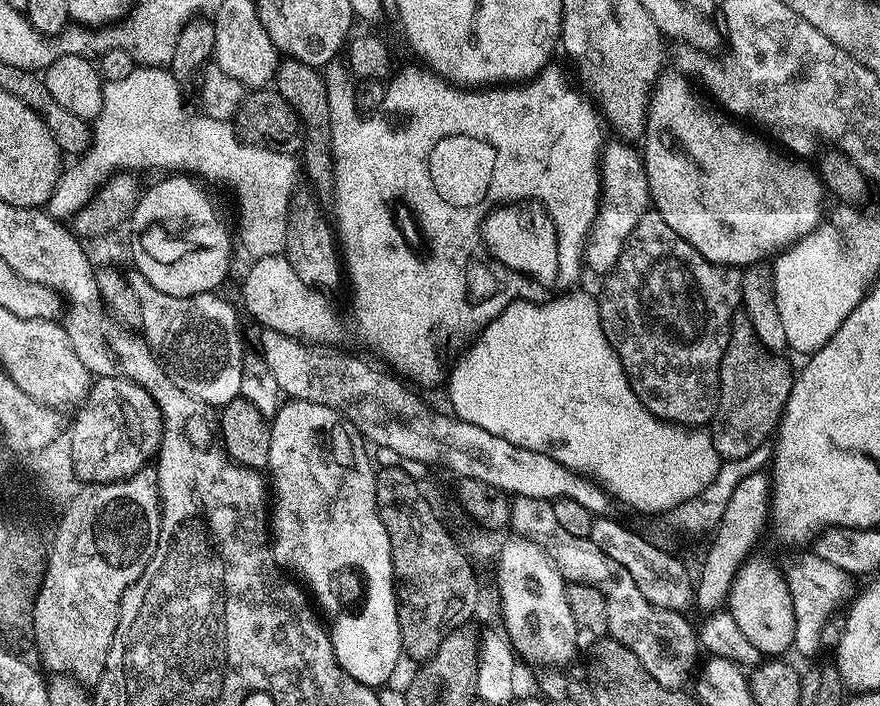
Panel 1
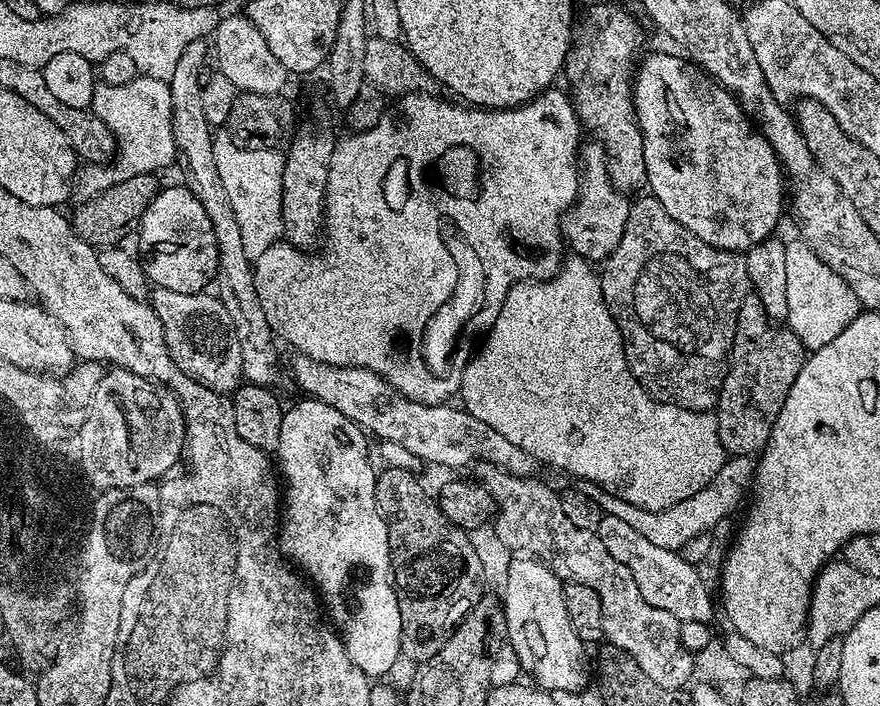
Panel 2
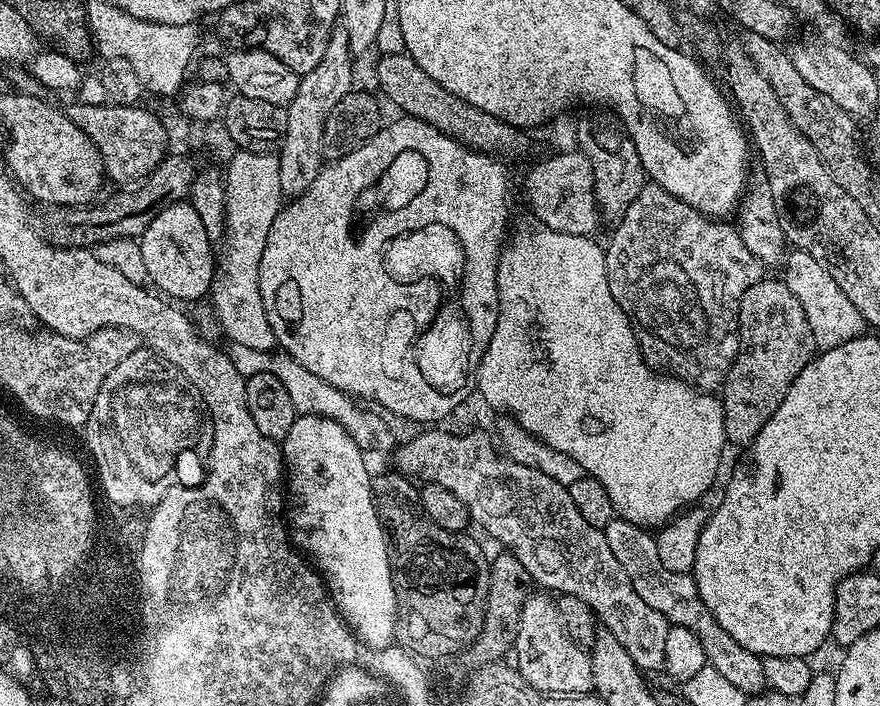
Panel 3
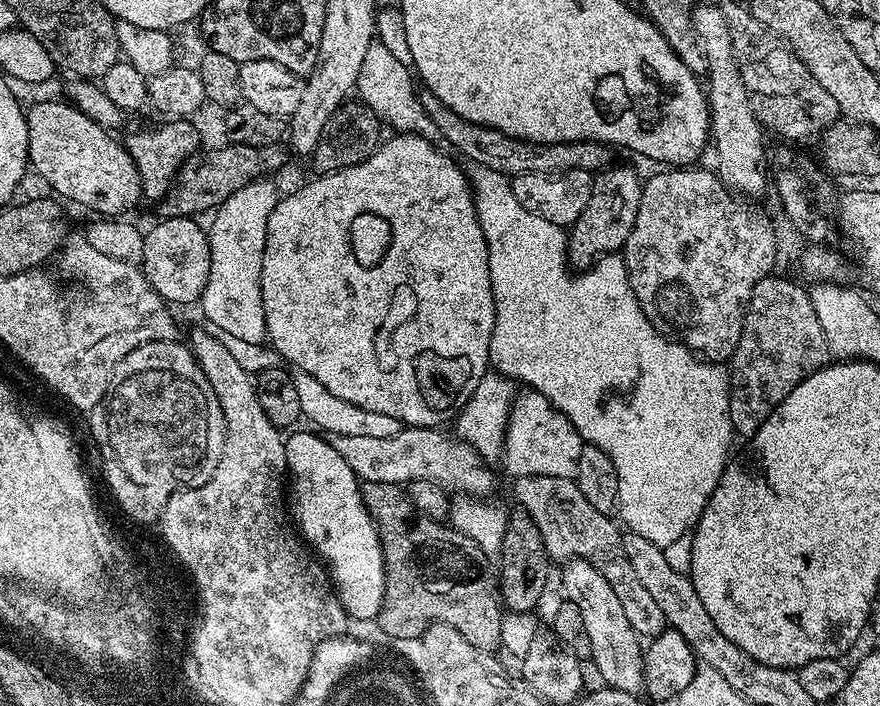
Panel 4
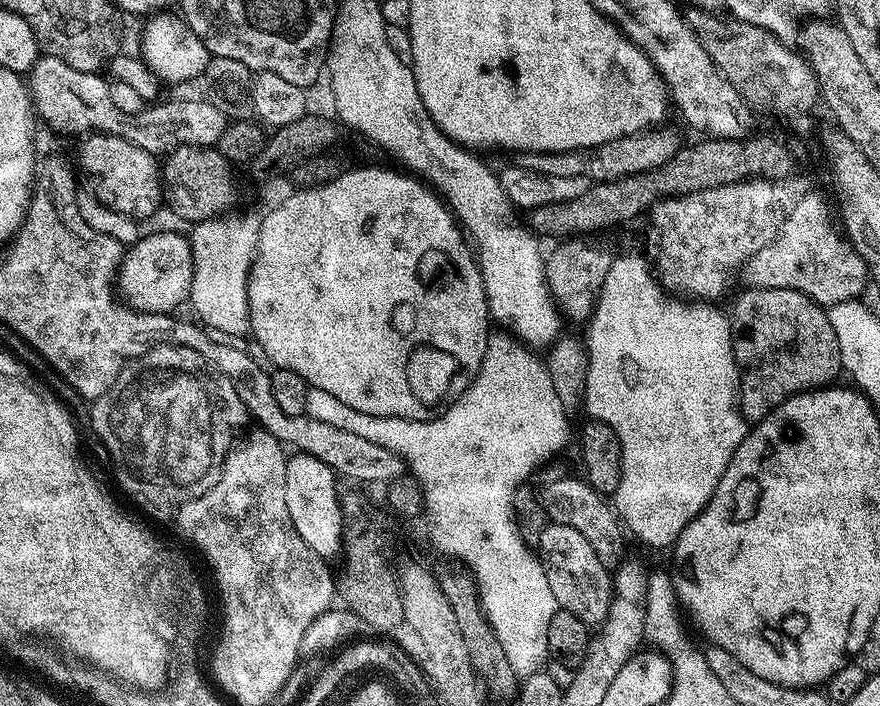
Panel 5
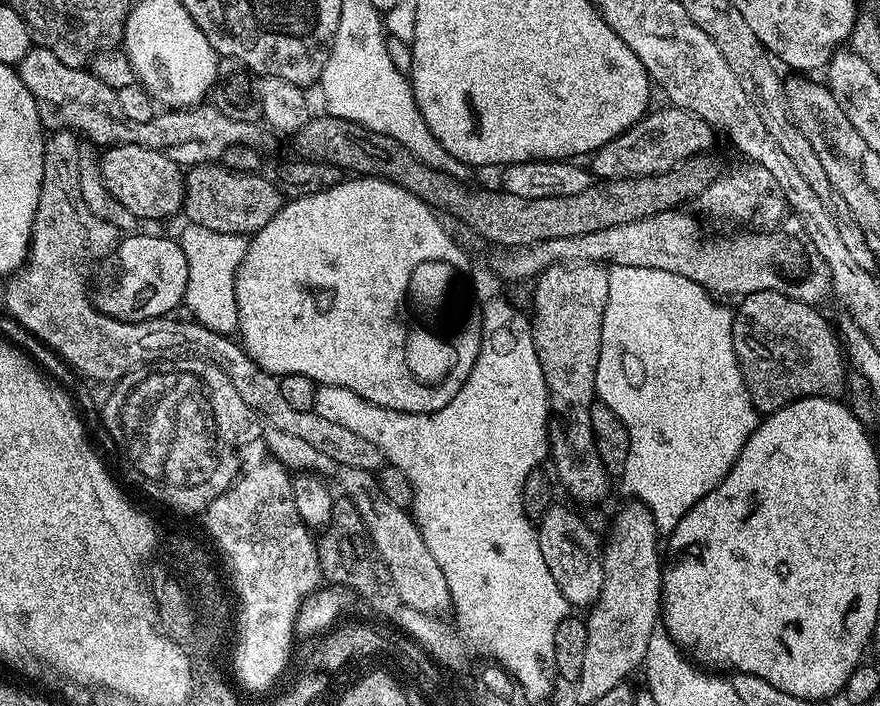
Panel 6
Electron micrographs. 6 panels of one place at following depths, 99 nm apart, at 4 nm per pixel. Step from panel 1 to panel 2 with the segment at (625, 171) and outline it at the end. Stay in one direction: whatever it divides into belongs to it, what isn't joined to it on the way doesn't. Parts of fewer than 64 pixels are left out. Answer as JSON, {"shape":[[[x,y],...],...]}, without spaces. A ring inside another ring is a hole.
{"shape":[[[595,142],[581,147],[578,152],[578,191],[575,204],[562,216],[562,236],[575,255],[589,262],[607,260],[613,250],[622,242],[622,230],[626,230],[626,218],[632,205],[629,197],[610,182],[608,158],[604,147]]]}

